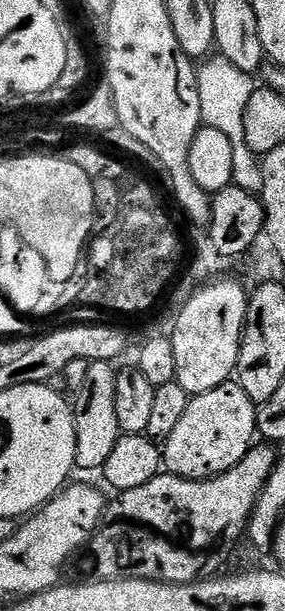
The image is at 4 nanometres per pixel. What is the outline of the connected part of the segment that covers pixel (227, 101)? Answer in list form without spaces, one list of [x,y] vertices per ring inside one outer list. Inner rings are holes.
[[[216,57],[207,64],[205,71],[198,75],[200,85],[200,117],[203,126],[210,129],[219,129],[230,139],[234,148],[234,177],[233,186],[246,189],[247,192],[258,195],[262,189],[262,171],[259,165],[259,156],[246,145],[245,107],[256,88],[253,76],[234,69],[225,64],[223,58]],[[213,62],[213,63],[212,63]],[[212,63],[212,64],[211,64]]]

